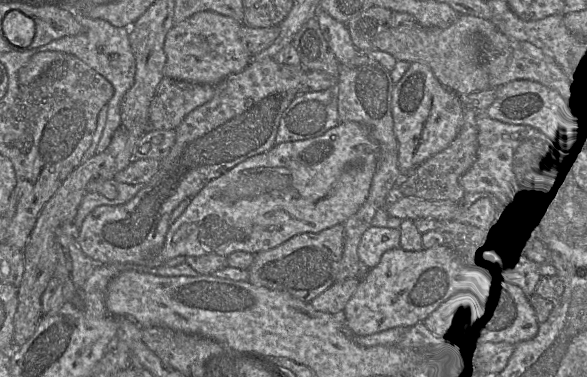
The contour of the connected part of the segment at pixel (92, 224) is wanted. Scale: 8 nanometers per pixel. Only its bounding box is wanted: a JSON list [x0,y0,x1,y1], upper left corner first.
[77,58,305,264]

